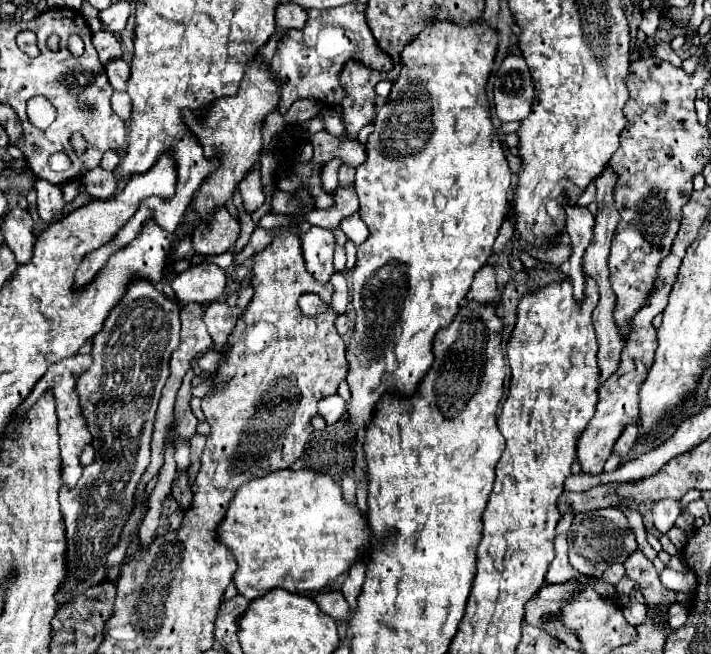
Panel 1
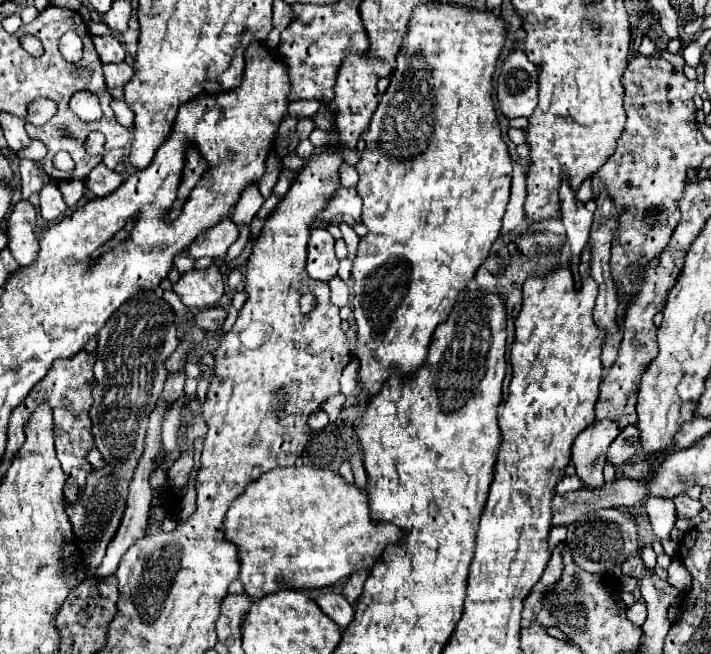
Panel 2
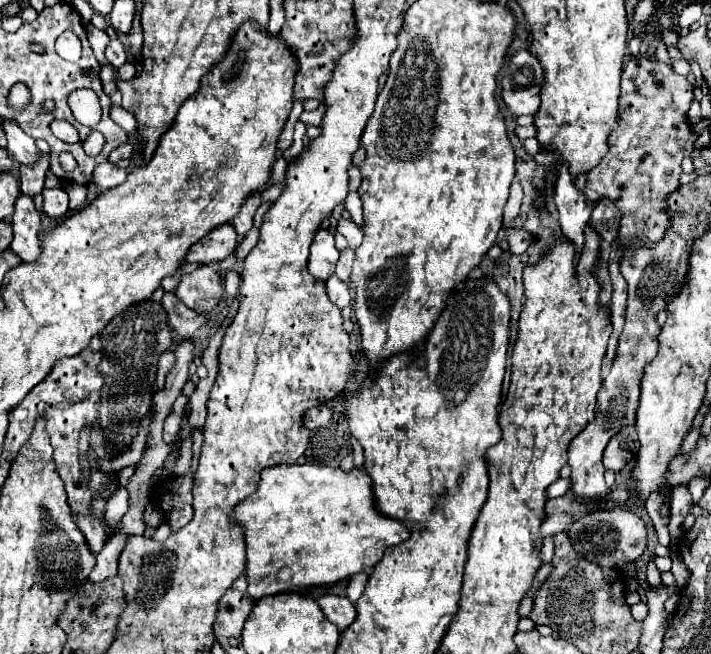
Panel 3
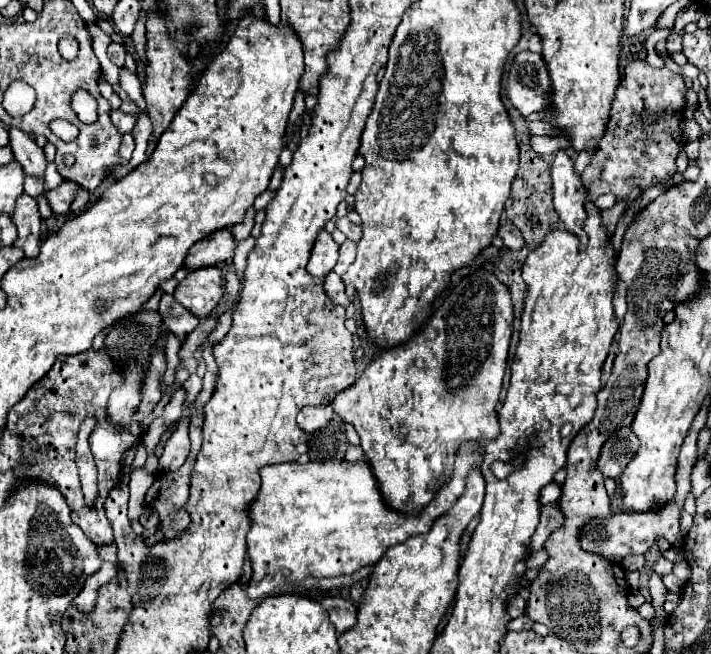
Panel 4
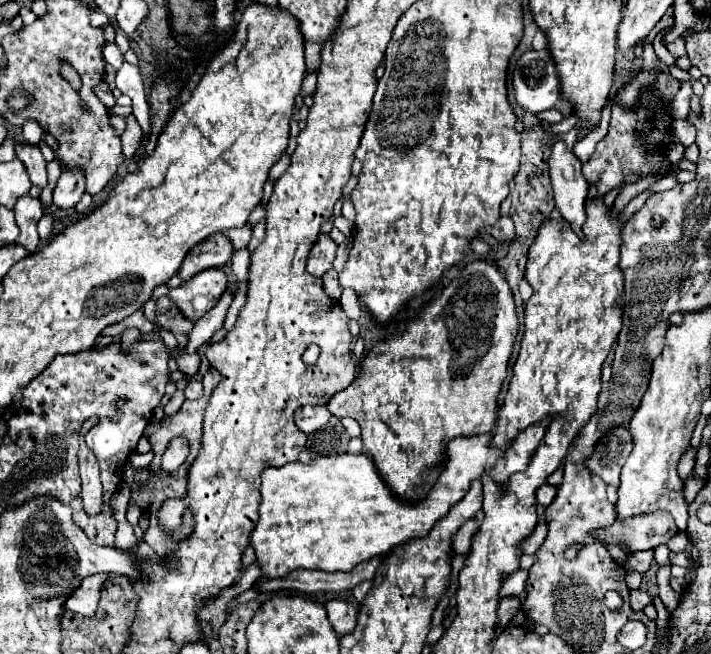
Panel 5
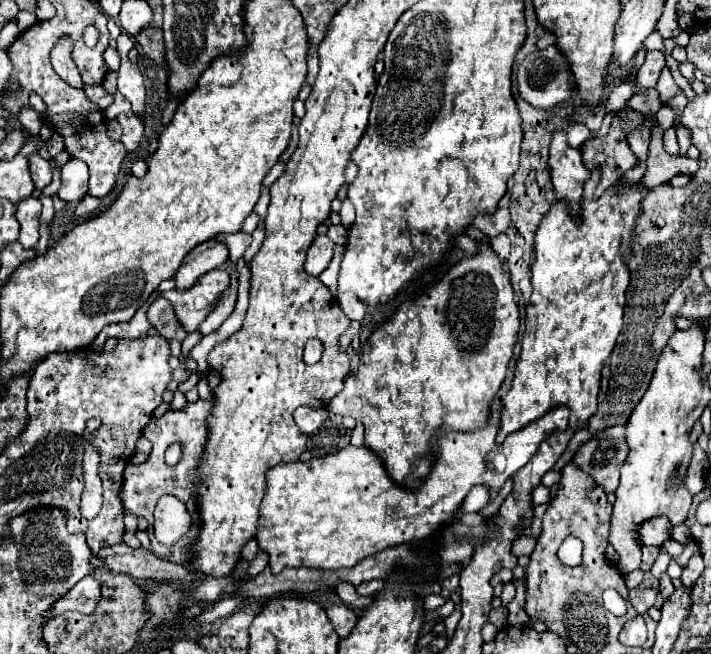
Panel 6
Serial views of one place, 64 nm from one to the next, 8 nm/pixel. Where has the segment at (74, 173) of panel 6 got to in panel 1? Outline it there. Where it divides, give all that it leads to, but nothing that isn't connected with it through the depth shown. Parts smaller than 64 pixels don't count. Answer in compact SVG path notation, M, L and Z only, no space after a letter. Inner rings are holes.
M36 180L36 192L38 192L38 214L40 214L40 218L44 222L54 220L54 216L58 216L62 212L62 208L66 206L60 186L48 184L46 180Z

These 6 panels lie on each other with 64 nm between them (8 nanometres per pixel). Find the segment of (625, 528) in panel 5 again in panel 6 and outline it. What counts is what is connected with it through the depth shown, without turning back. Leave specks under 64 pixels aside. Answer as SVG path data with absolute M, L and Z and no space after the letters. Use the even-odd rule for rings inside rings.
M656 516L652 520L646 520L638 528L638 542L642 546L662 546L672 536L672 522L668 516Z

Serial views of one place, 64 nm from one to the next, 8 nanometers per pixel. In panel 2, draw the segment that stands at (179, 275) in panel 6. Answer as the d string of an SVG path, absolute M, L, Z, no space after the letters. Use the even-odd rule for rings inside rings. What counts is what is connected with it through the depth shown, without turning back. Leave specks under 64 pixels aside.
M224 216L216 226L208 228L206 232L196 236L196 240L188 248L188 256L192 256L192 258L202 258L202 256L222 258L222 256L226 256L228 248L238 238L238 230L240 228L232 222L232 218Z

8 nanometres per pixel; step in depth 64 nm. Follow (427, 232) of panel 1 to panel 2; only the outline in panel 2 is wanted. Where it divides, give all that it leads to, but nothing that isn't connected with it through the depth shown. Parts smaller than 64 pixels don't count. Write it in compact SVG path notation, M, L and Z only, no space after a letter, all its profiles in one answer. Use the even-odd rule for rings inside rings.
M420 4L416 12L412 12L410 20L410 30L404 38L404 44L398 54L398 64L396 72L390 78L390 86L386 94L382 96L382 102L378 104L368 130L364 132L366 148L362 152L360 162L356 164L358 170L358 184L356 192L362 198L362 222L368 228L368 234L360 240L358 246L358 256L352 264L352 280L354 280L354 300L352 300L352 310L354 310L354 320L358 326L358 340L354 354L360 360L360 370L358 370L358 390L368 398L376 396L382 390L382 384L388 380L388 370L392 364L404 374L412 376L422 368L428 356L428 346L432 340L432 334L442 320L446 322L450 310L454 308L460 292L466 288L466 284L472 280L476 270L482 266L482 262L488 258L492 244L500 236L500 226L502 226L502 216L506 212L508 204L508 194L510 194L510 180L512 180L512 160L508 154L508 146L502 140L500 126L496 120L494 112L494 102L492 102L492 74L496 68L496 60L500 56L500 50L504 46L506 30L504 30L504 20L496 18L492 12L472 12L470 8L460 8L452 4Z

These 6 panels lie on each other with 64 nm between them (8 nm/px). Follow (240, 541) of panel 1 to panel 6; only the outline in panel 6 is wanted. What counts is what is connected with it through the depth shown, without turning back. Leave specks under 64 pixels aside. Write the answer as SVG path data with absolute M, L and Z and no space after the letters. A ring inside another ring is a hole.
M556 408L556 412L548 412L548 416L508 436L502 446L494 442L498 426L500 414L490 412L490 424L482 430L466 434L444 432L438 442L432 472L426 484L414 492L406 492L406 488L394 484L380 458L366 446L346 446L336 454L312 458L310 462L298 460L270 468L266 472L266 494L260 504L260 522L254 538L258 548L268 554L272 574L280 574L288 566L322 570L352 568L366 556L386 548L430 538L440 524L456 516L472 486L502 488L534 456L540 442L548 438L548 432L556 428L566 430L568 410ZM490 452L502 452L506 456L504 472L494 472Z

